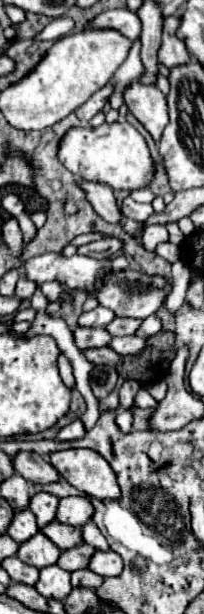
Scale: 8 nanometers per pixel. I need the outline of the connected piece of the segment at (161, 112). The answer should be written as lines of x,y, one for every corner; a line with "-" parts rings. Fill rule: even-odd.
134,79
124,91
124,103
158,143
168,125
168,105
160,89
156,85
140,85
140,81

